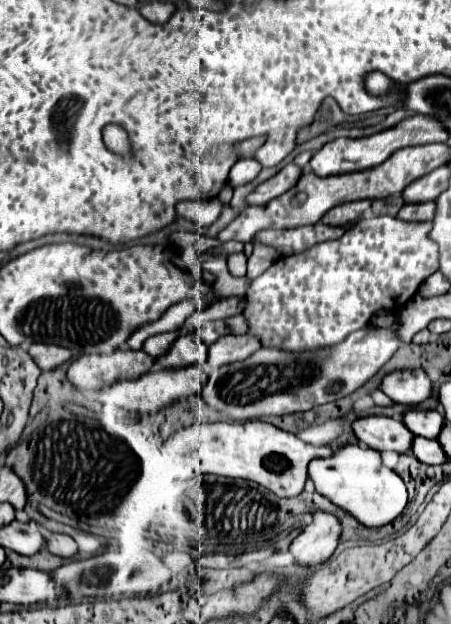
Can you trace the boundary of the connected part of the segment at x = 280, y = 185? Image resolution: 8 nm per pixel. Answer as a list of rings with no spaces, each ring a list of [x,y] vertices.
[[[289,163],[287,167],[283,167],[275,177],[271,177],[269,181],[261,183],[249,197],[249,205],[265,205],[267,201],[283,195],[285,191],[289,191],[301,177],[301,169],[295,163]]]

